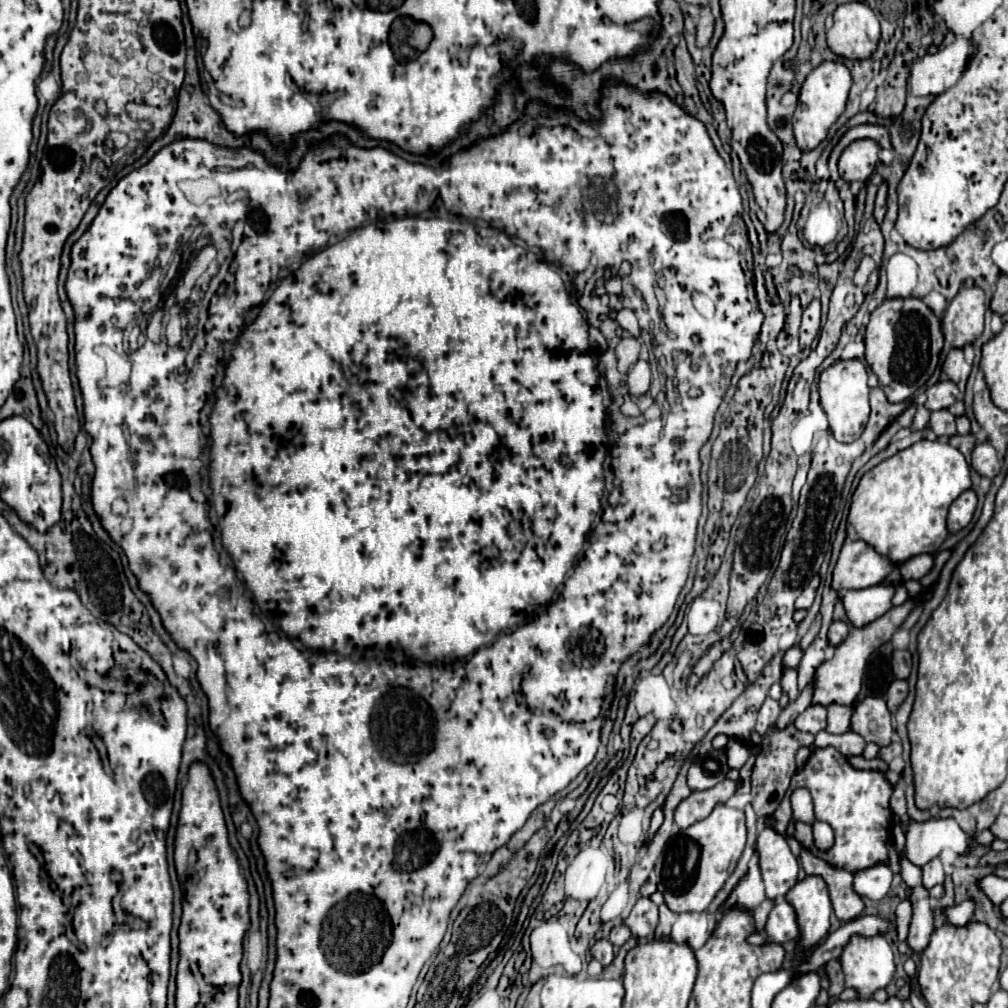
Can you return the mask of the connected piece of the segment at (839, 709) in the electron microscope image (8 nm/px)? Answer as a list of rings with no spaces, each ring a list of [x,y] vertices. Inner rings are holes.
[[[830,704],[828,706],[828,726],[826,726],[826,732],[832,732],[832,734],[848,732],[850,730],[848,728],[850,716],[852,716],[852,706]]]

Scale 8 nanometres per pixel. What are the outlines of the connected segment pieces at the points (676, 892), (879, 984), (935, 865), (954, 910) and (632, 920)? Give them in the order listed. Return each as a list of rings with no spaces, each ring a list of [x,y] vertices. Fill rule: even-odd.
[[[716,806],[712,814],[676,836],[672,836],[664,848],[662,866],[656,868],[660,876],[658,890],[664,896],[666,906],[672,912],[702,912],[710,906],[726,878],[734,872],[736,862],[746,844],[744,812],[728,806]]]
[[[854,934],[850,942],[844,946],[840,954],[840,966],[846,978],[848,988],[856,988],[860,992],[860,998],[870,998],[878,988],[886,988],[894,976],[896,976],[896,966],[894,966],[894,954],[888,944],[888,940],[882,934],[864,938],[860,934]]]
[[[934,858],[922,866],[922,886],[926,890],[930,890],[942,882],[944,882],[944,868],[942,868],[940,858]]]
[[[964,900],[964,902],[960,902],[960,904],[952,906],[952,908],[946,908],[946,916],[948,916],[950,924],[966,926],[972,920],[974,908],[976,908],[976,904],[972,900]]]
[[[638,898],[624,924],[632,930],[634,938],[652,938],[658,924],[658,906],[650,898]]]

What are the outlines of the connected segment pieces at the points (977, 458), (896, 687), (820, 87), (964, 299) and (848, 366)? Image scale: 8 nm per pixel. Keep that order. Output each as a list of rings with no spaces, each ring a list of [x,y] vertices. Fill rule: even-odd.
[[[984,442],[972,450],[972,468],[986,478],[994,478],[1000,472],[1000,462],[992,444]]]
[[[894,680],[894,682],[888,686],[888,692],[886,692],[888,708],[890,708],[892,712],[896,712],[896,708],[904,702],[906,696],[908,696],[908,682],[906,682],[906,680]]]
[[[822,62],[806,76],[800,90],[798,108],[794,112],[794,138],[802,152],[814,150],[828,136],[830,126],[842,116],[846,108],[850,84],[852,84],[852,76],[848,68],[840,62]]]
[[[962,286],[948,304],[942,322],[945,345],[962,348],[974,342],[984,328],[984,290],[978,286]]]
[[[838,360],[830,368],[826,368],[820,374],[818,390],[820,390],[820,404],[828,416],[830,430],[838,442],[852,442],[860,436],[864,430],[868,416],[870,416],[870,406],[868,406],[868,372],[866,366],[860,360]]]

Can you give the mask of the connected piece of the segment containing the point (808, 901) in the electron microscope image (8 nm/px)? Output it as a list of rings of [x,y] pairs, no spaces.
[[[806,876],[798,880],[788,892],[786,900],[794,906],[800,924],[800,940],[804,948],[818,944],[830,928],[832,904],[828,884],[822,876]]]

